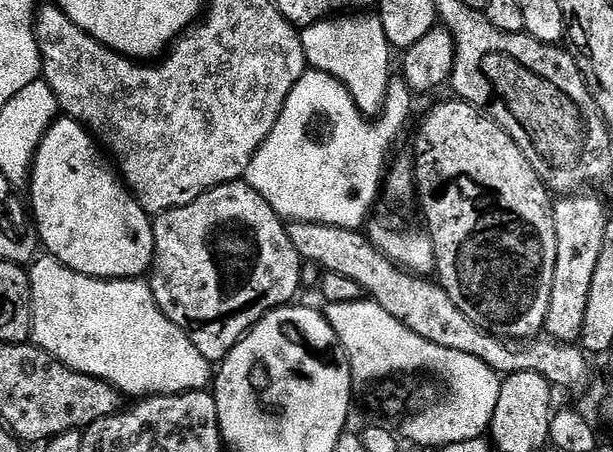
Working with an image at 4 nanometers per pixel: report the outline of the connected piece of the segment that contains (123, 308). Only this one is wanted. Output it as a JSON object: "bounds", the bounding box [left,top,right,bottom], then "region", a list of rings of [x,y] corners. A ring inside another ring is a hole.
{"bounds":[28,255,213,399],"region":[[[51,255],[37,256],[30,266],[28,278],[32,288],[31,340],[51,357],[57,357],[66,367],[109,381],[115,389],[123,390],[124,385],[128,385],[136,399],[149,395],[204,391],[213,384],[213,362],[205,359],[202,351],[198,351],[198,347],[194,347],[187,335],[158,307],[147,280],[87,277],[66,267]],[[60,277],[72,281],[72,294],[68,297],[72,325],[68,321],[56,321],[56,312],[60,309]]]}

